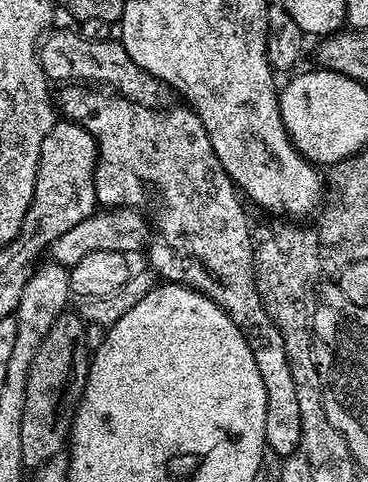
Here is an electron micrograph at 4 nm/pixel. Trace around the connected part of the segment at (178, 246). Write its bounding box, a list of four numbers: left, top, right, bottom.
[58,85,300,457]

